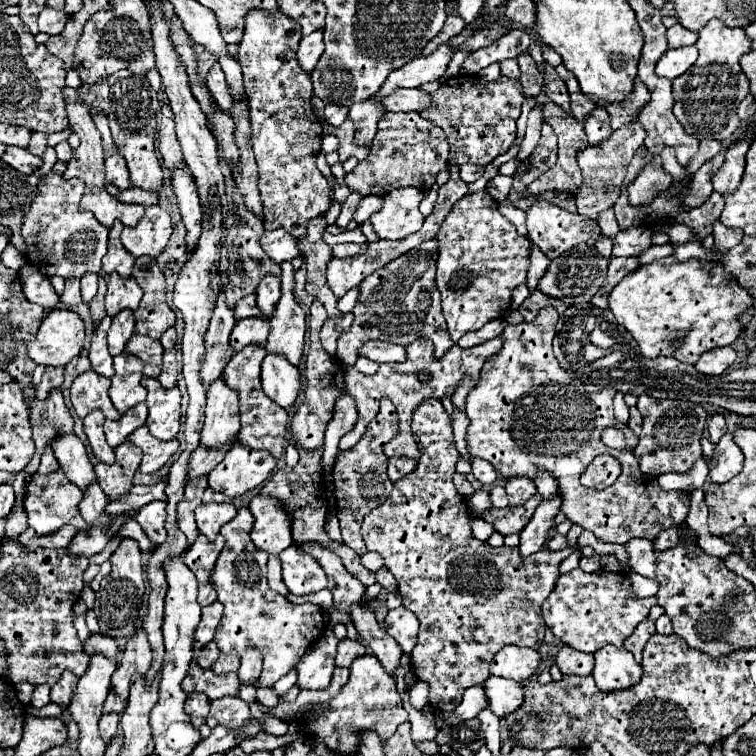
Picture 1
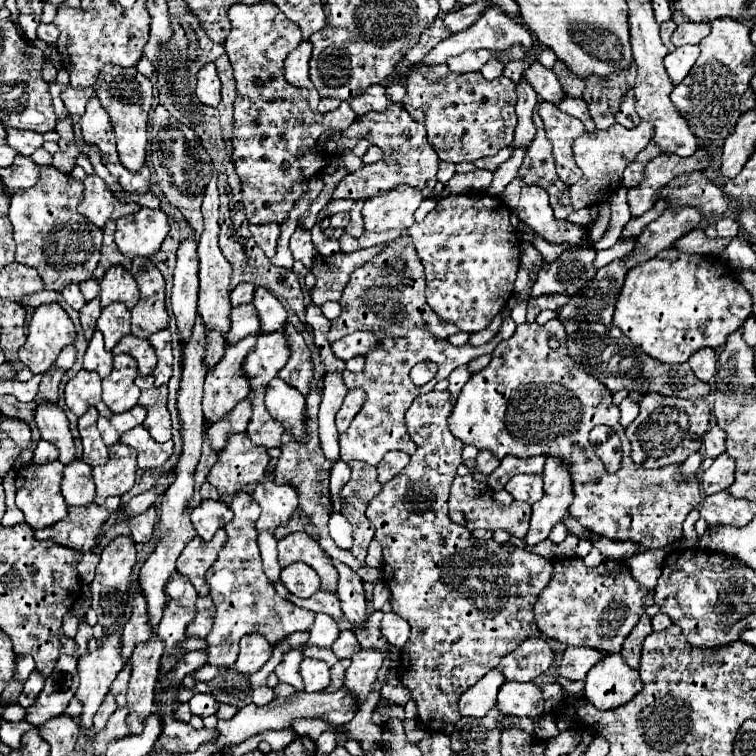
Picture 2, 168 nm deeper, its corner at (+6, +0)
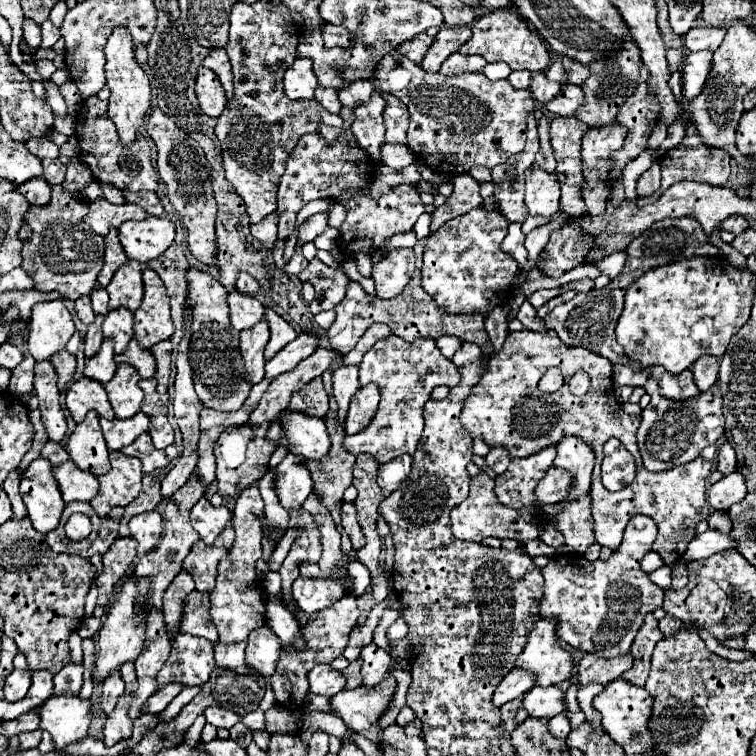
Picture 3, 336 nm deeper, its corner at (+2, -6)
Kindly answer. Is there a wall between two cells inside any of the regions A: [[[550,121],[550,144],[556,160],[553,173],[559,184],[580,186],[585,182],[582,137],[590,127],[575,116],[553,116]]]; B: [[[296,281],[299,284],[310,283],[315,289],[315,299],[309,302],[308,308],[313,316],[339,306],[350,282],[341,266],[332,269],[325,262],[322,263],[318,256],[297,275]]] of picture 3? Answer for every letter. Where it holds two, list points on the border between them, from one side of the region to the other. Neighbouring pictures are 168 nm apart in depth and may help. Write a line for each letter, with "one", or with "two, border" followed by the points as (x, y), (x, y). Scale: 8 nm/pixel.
A: one
B: one

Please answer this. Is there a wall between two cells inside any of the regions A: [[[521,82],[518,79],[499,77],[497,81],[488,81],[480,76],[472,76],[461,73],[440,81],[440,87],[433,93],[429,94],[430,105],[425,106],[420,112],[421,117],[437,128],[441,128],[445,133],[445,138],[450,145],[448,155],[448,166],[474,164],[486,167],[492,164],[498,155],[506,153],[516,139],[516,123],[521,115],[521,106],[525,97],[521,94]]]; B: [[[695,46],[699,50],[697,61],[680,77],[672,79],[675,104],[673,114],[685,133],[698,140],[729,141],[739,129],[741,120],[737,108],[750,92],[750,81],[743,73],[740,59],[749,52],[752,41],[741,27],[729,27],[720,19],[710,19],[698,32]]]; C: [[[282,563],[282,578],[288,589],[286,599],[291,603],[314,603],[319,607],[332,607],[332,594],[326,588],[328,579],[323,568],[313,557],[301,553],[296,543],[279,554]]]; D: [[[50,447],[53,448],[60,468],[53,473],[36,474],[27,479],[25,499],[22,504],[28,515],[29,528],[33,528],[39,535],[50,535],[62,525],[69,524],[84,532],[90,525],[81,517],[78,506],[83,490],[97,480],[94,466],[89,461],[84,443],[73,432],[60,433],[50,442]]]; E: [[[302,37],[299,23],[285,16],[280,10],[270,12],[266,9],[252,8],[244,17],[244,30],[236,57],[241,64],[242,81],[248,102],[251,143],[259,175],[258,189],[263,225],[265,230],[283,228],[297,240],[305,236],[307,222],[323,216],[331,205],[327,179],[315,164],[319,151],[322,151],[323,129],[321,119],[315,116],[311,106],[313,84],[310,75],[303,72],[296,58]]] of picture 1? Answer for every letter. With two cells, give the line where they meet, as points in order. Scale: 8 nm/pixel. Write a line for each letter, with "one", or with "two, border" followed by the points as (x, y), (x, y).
A: one
B: one
C: two, border (325, 588), (302, 595), (289, 592)
D: two, border (60, 467), (64, 474), (82, 490)
E: one

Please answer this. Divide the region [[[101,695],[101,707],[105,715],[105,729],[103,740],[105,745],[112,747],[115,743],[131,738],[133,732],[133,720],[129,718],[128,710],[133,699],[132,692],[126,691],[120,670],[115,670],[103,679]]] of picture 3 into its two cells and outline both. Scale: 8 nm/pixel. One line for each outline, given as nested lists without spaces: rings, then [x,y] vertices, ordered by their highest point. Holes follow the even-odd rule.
[[[115,670],[114,673],[109,674],[107,678],[103,679],[101,686],[103,686],[101,707],[105,711],[103,715],[109,716],[115,708],[117,700],[120,699],[120,695],[126,690],[120,670]]]
[[[126,691],[120,695],[115,708],[109,716],[105,716],[106,724],[103,730],[105,745],[112,747],[115,743],[131,738],[133,720],[129,718],[128,710],[133,699],[132,692]]]

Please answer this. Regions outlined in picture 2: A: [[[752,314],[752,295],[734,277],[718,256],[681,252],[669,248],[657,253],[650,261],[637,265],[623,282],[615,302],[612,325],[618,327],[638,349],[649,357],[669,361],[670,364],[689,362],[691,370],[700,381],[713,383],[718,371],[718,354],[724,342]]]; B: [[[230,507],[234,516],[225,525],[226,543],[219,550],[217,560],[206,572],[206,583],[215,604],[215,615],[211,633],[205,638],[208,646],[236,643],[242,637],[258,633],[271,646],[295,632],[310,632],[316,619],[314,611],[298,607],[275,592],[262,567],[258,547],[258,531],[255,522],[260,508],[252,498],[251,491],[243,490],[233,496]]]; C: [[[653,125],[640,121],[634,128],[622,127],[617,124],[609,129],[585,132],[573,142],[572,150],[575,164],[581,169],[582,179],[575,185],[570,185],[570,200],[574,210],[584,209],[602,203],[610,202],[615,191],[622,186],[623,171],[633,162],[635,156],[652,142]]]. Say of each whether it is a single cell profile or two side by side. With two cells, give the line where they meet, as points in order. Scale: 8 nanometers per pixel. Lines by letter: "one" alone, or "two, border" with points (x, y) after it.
A: two, border (718, 351), (712, 347), (700, 348), (688, 361)
B: one
C: one

